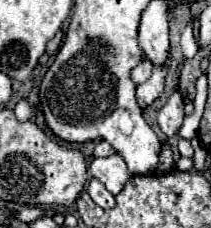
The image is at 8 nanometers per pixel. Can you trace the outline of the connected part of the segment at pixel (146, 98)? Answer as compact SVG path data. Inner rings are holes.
M169 65L153 67L151 77L149 77L145 83L141 83L141 85L137 87L137 101L139 101L139 107L143 107L143 109L149 107L149 105L161 95L161 91L163 91L163 87L165 87L167 69L169 69Z

